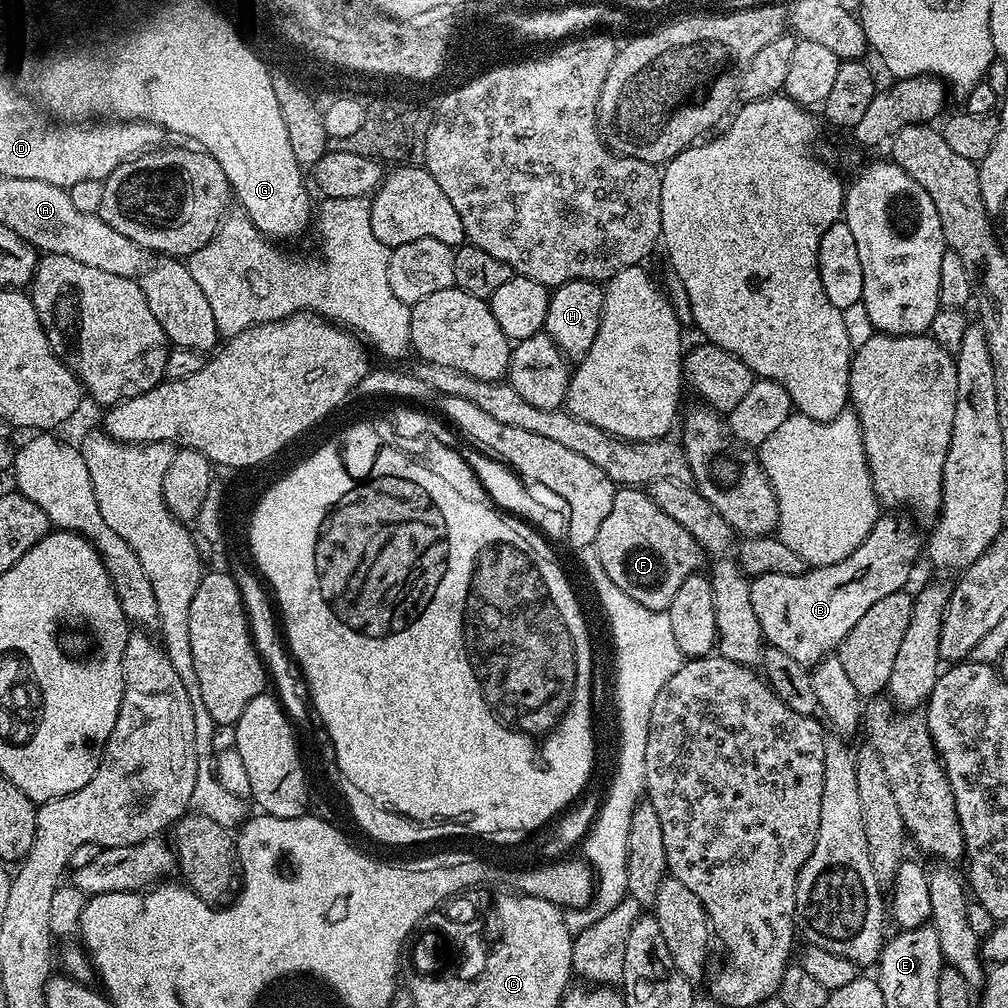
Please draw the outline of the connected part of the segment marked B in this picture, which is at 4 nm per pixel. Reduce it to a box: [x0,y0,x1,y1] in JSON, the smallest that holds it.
[750,514,922,666]

